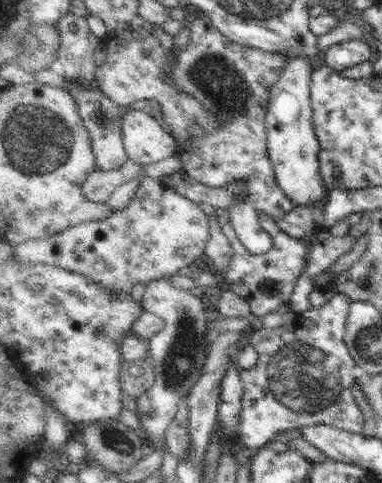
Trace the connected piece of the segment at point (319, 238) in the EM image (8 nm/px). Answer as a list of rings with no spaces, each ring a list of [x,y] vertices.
[[[330,197],[325,202],[312,208],[305,206],[301,206],[300,208],[296,207],[285,219],[277,222],[281,226],[281,229],[291,237],[304,240],[313,245],[310,264],[298,281],[298,286],[296,287],[291,305],[298,314],[309,311],[314,307],[311,294],[318,288],[317,279],[328,271],[332,265],[335,265],[344,255],[353,251],[359,241],[351,235],[349,235],[348,239],[345,237],[334,237],[333,233],[329,230],[330,228],[324,224],[326,221],[325,214],[329,199]]]

